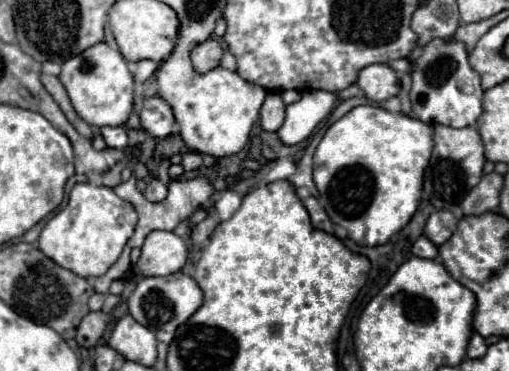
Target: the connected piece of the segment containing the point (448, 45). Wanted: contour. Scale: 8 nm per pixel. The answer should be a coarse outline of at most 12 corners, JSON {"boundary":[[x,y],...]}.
{"boundary":[[432,39],[412,65],[412,113],[470,127],[480,75],[456,39]]}

